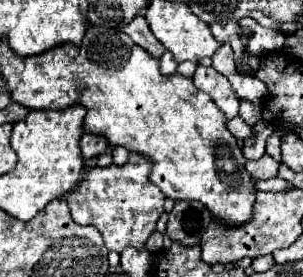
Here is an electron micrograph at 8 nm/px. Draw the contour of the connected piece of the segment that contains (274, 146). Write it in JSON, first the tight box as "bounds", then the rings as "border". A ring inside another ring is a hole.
{"bounds":[266,133,281,164],"border":[[[273,133],[267,140],[266,143],[266,153],[272,157],[277,158],[278,162],[281,164],[281,138],[277,136],[277,133]]]}

